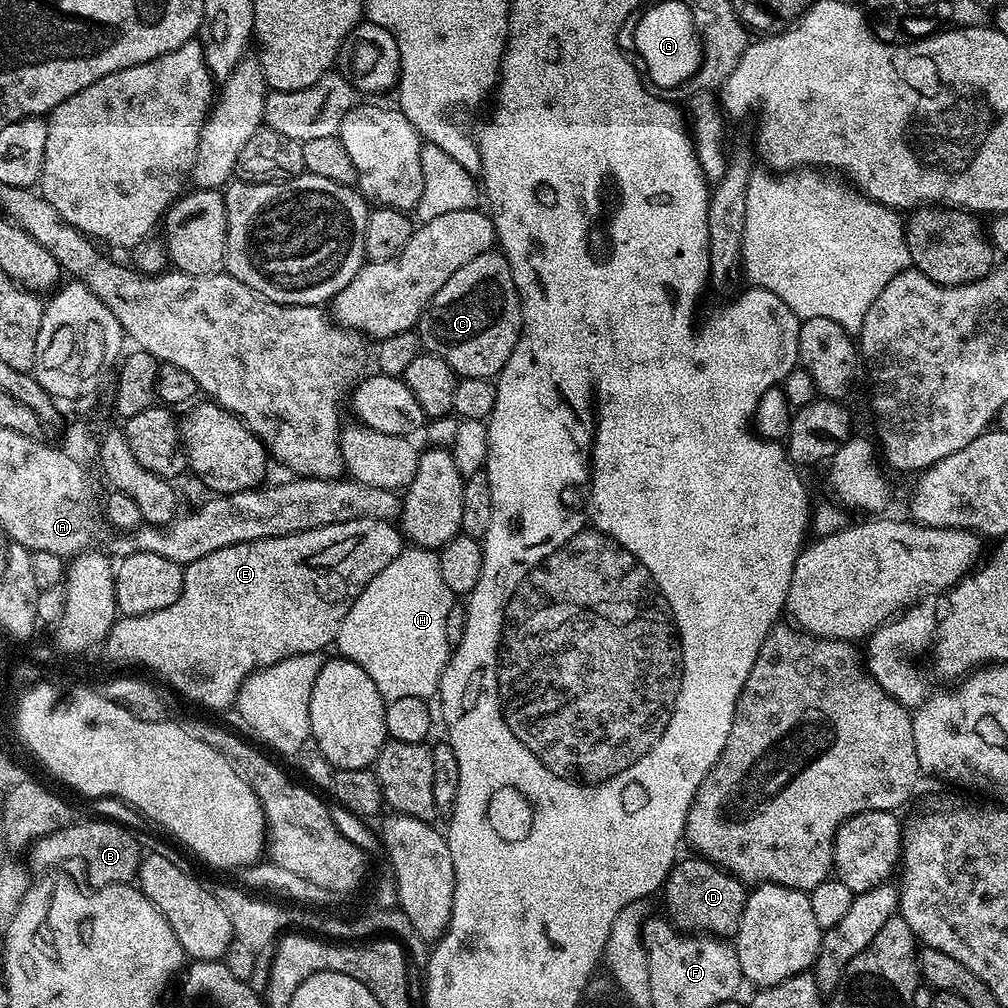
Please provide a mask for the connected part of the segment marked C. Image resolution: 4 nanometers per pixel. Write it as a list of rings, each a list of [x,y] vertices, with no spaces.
[[[496,250],[483,252],[482,254],[478,254],[478,258],[470,258],[470,262],[466,262],[466,266],[462,266],[462,270],[454,270],[454,274],[450,274],[446,286],[442,286],[442,290],[438,290],[438,294],[434,294],[434,298],[428,303],[428,307],[425,308],[422,315],[420,315],[418,335],[423,351],[433,352],[438,358],[445,360],[456,371],[457,377],[495,378],[499,376],[520,337],[520,296],[516,292],[516,287],[510,274],[510,266],[504,255]]]

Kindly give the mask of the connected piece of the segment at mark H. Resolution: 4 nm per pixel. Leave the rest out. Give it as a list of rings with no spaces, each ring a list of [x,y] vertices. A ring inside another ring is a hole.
[[[405,547],[390,566],[378,570],[378,574],[370,578],[354,606],[346,610],[346,618],[342,618],[342,626],[338,626],[334,648],[340,651],[337,653],[343,659],[366,670],[374,686],[378,686],[378,694],[382,694],[386,702],[394,698],[428,700],[439,693],[440,679],[448,664],[450,649],[446,642],[446,614],[450,614],[453,607],[454,593],[442,579],[439,555],[431,548]]]

